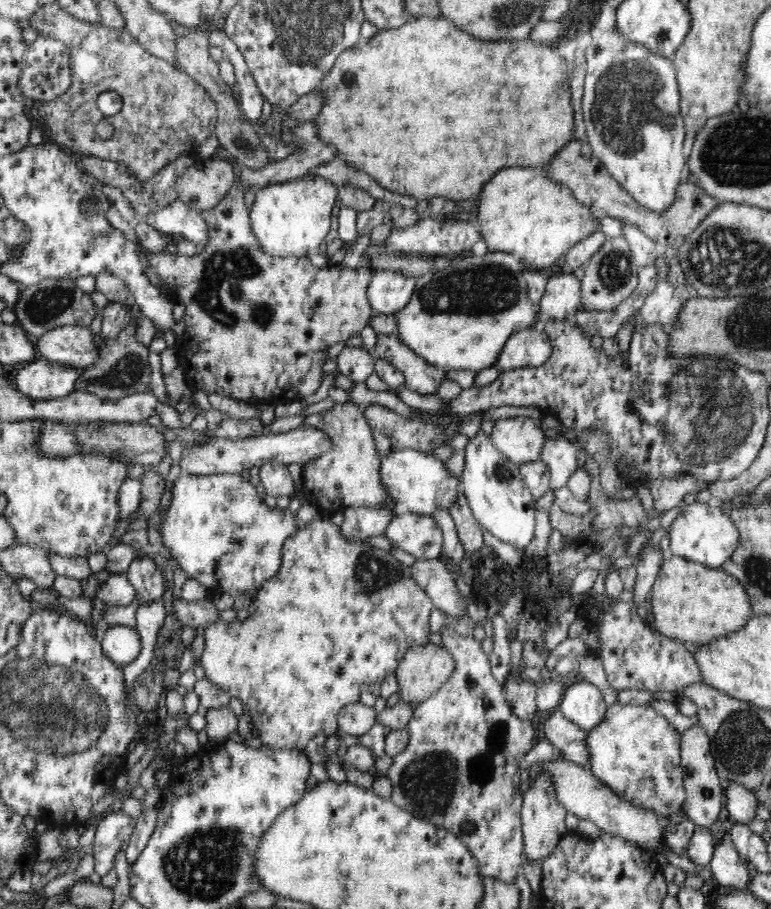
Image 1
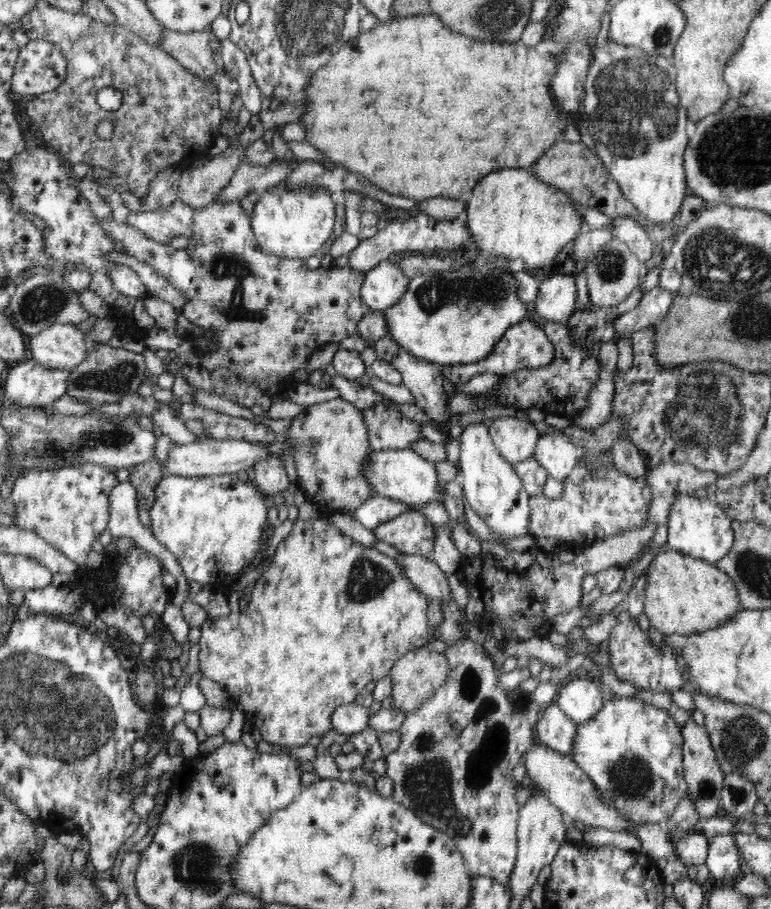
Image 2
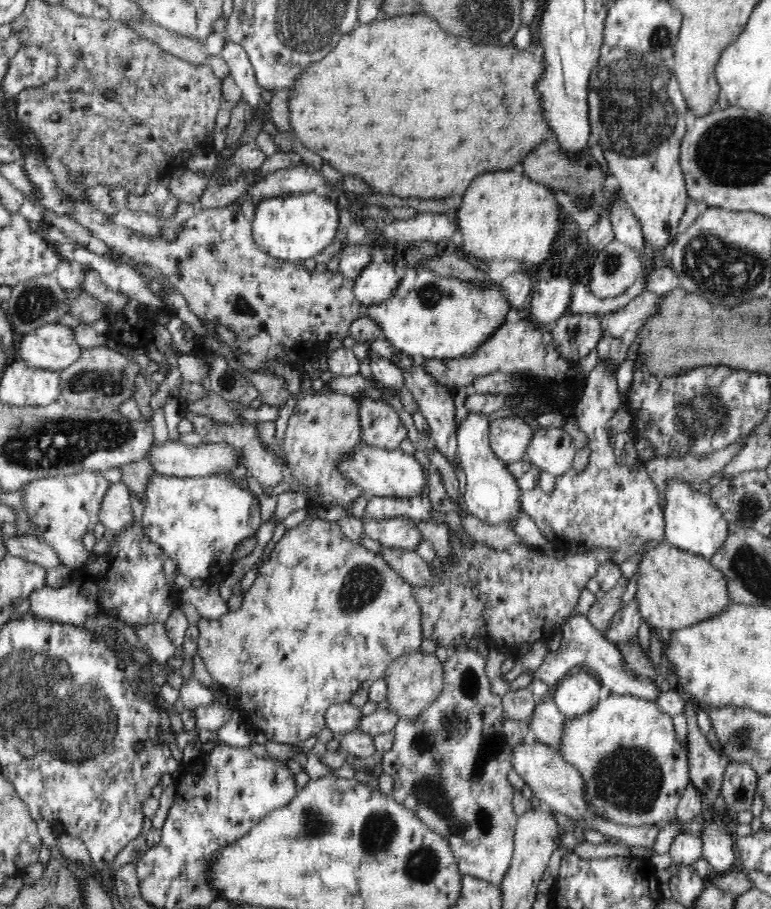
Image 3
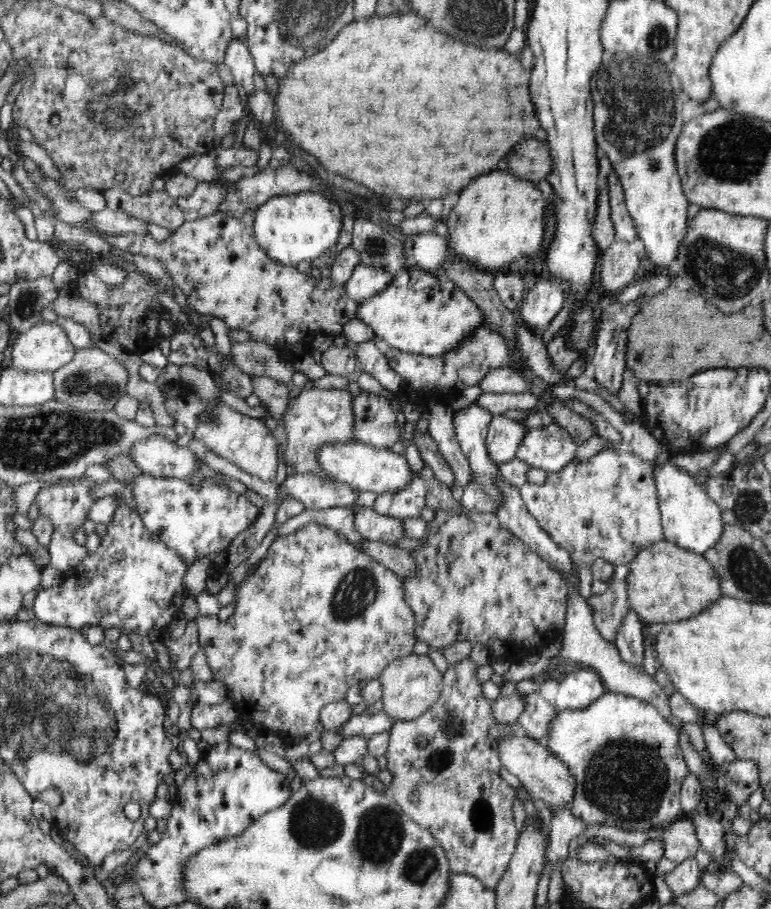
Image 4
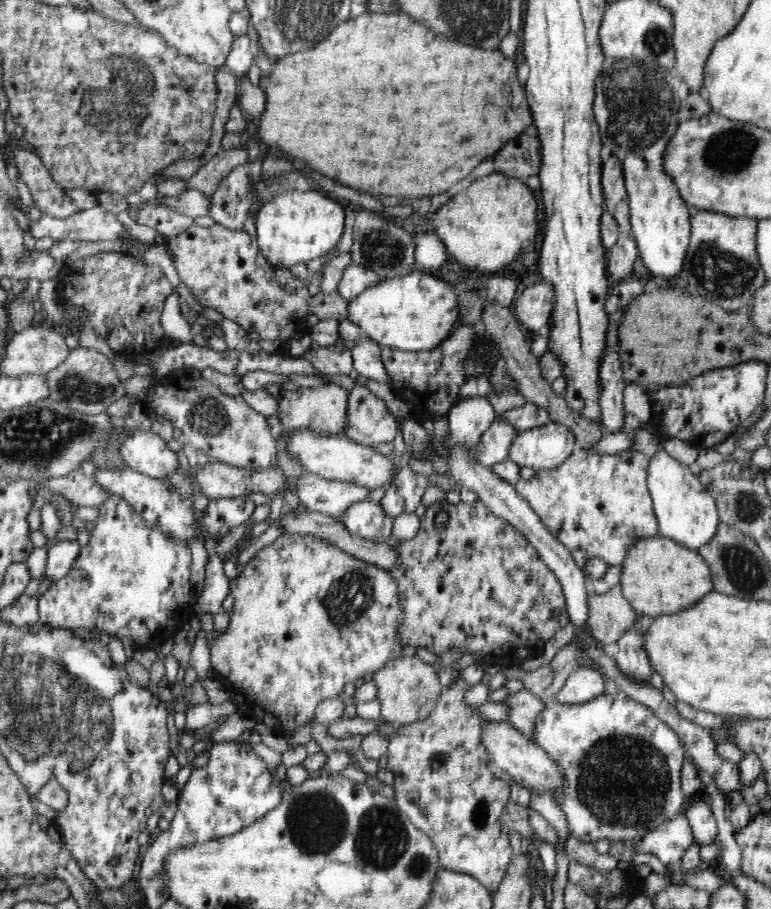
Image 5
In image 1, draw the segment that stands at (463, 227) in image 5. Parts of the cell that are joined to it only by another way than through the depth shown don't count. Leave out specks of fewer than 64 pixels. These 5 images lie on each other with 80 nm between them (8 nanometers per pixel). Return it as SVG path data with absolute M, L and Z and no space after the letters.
M539 167L504 168L498 172L482 188L478 220L488 250L514 255L528 269L536 270L553 266L574 244L599 230L592 209L579 203L568 187L546 178Z

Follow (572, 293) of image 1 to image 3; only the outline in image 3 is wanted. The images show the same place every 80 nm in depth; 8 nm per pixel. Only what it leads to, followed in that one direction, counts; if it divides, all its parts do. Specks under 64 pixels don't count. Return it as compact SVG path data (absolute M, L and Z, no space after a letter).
M554 278L540 282L530 299L530 319L542 328L549 328L562 318L570 306L572 282L568 278Z

